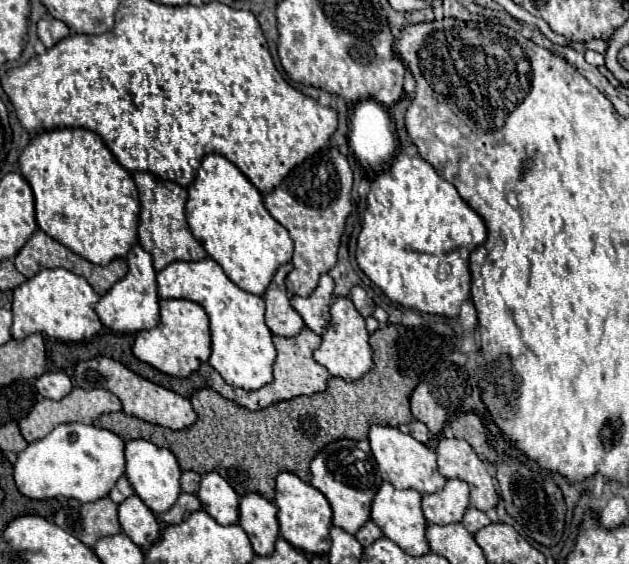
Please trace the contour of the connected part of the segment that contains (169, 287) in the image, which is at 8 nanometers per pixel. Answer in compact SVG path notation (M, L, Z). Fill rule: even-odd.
M205 257L201 261L173 261L169 267L165 267L163 271L157 273L157 289L159 289L161 299L189 299L189 301L199 303L207 311L209 323L211 323L209 365L225 379L227 385L241 387L241 389L259 389L273 379L271 365L273 365L277 353L275 353L275 347L271 343L271 331L265 325L265 303L261 297L239 289L223 273L219 263L215 263L211 257Z

